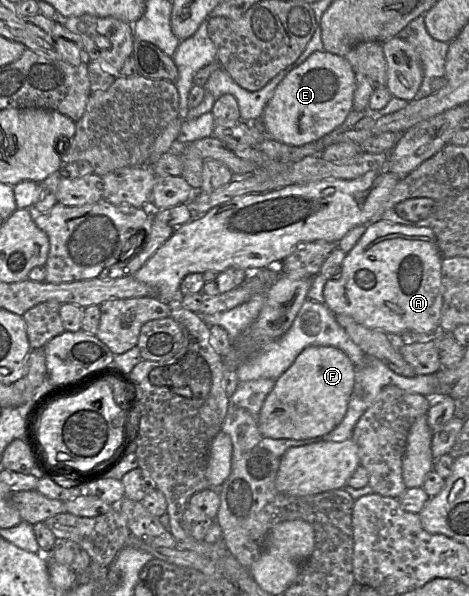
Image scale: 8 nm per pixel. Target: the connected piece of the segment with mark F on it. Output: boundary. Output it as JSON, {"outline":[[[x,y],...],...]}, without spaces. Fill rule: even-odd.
{"outline":[[[333,346],[306,347],[293,364],[276,380],[260,411],[258,426],[263,437],[303,440],[331,432],[344,418],[355,382],[355,365]]]}

